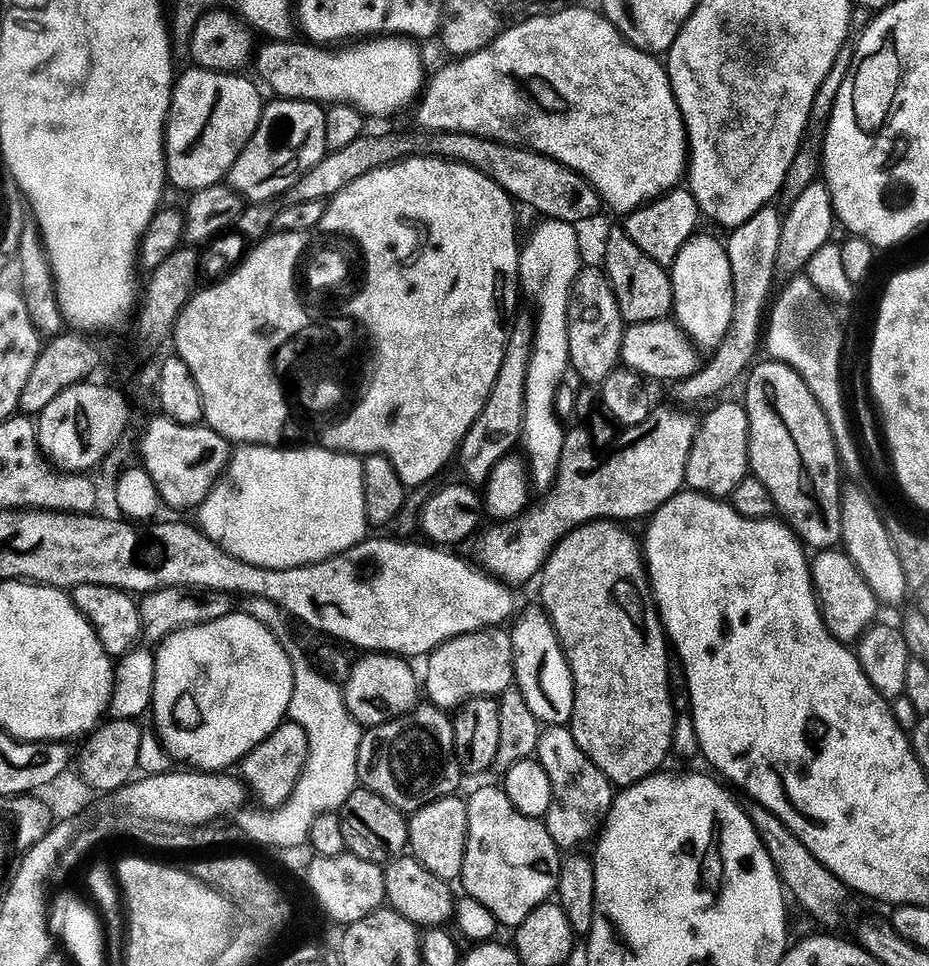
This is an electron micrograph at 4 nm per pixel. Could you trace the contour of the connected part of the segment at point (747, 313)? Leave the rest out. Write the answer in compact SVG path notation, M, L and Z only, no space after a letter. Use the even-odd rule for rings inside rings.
M776 206L763 208L750 222L731 229L729 240L726 240L730 270L734 282L734 318L730 322L730 330L726 330L726 338L711 353L712 361L705 363L699 372L695 372L688 380L681 380L675 385L676 396L681 405L700 404L719 392L724 392L736 379L743 377L753 363L752 355L762 344L762 325L773 299L772 283L778 277L778 246L782 242L784 216Z

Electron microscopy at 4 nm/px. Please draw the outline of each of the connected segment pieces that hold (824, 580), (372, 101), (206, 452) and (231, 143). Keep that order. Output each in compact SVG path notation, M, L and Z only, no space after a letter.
M843 550L817 551L811 557L810 567L812 570L812 585L816 588L816 598L820 602L820 613L824 616L824 624L828 628L828 632L842 644L855 645L860 637L878 620L878 616L876 616L878 601L875 594L870 590L866 578L862 578L858 566L854 566L854 562L848 557L848 553Z
M385 35L383 38L368 38L363 42L352 42L347 46L317 46L311 42L268 42L265 48L255 53L254 68L273 88L277 97L285 100L310 100L324 106L353 104L365 117L392 116L403 108L411 109L419 101L426 87L424 60L411 39Z
M163 414L148 424L140 440L139 463L148 471L165 509L177 508L180 512L199 509L214 490L214 486L232 461L233 445L203 423L176 424Z
M189 67L188 73L181 75L177 79L172 90L172 105L170 106L170 114L168 115L168 123L164 134L164 155L168 162L168 179L167 183L172 184L176 188L181 188L184 194L191 194L198 190L206 190L210 186L221 183L227 177L228 171L234 166L234 162L242 154L242 150L246 146L246 142L250 142L250 138L254 134L254 130L258 130L258 122L264 113L266 103L265 97L260 97L260 92L244 77L244 74L233 74L231 72L212 72L208 68Z

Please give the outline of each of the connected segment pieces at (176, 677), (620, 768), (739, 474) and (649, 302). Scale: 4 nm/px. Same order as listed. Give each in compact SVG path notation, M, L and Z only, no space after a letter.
M240 610L235 614L226 614L214 622L199 624L196 628L183 628L172 632L164 640L159 641L154 652L156 655L156 681L153 684L150 717L152 716L153 722L156 723L156 732L160 735L161 742L168 747L168 752L174 759L184 763L181 765L191 766L201 772L223 773L225 770L231 769L228 768L231 764L239 765L244 757L249 756L259 744L266 742L266 738L270 738L270 734L274 734L274 730L278 730L281 724L285 723L296 681L296 669L292 667L289 649L286 650L280 645L280 639L281 637L269 630L265 624L258 622L253 616L247 616Z
M594 520L590 524L581 524L561 540L553 550L552 555L544 564L544 571L540 584L540 600L548 617L552 619L554 630L558 634L560 644L564 647L564 653L568 659L568 665L574 678L576 687L576 701L574 702L574 714L570 731L574 742L602 770L602 774L617 789L623 790L631 784L637 784L645 780L647 776L655 776L660 768L668 760L672 752L672 739L676 736L676 708L672 705L672 692L668 689L668 656L670 660L670 641L664 630L664 623L660 621L660 612L656 608L652 598L652 585L648 583L648 569L644 562L642 544L627 532L627 527L610 520Z
M743 403L720 404L705 420L699 421L694 446L690 450L690 458L686 466L686 484L691 491L701 492L703 496L715 496L728 498L734 490L738 490L738 482L742 482L749 476L748 467L748 435L750 434L750 422L748 411Z
M623 230L609 234L608 241L604 244L602 268L608 273L608 281L612 283L612 289L618 298L618 306L625 325L666 320L673 315L674 290L669 269L654 262L654 258L642 254L642 250L638 250L638 246L630 242L630 238Z

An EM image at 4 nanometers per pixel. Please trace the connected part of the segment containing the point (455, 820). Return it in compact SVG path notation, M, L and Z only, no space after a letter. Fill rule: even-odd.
M459 795L447 796L411 813L408 843L411 855L440 880L459 881L464 875L466 842L468 841L468 805Z

